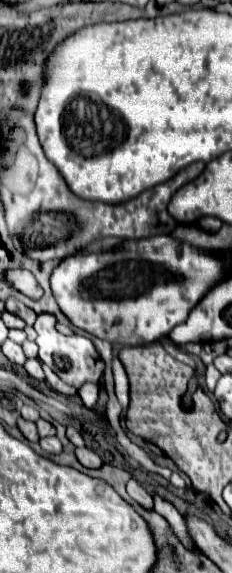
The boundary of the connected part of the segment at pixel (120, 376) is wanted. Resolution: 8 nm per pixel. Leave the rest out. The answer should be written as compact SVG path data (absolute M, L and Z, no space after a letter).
M114 357L114 361L112 361L112 371L114 371L114 383L116 383L116 397L118 397L122 407L128 407L128 401L130 401L130 397L128 397L128 377L126 377L126 371L124 371L118 357Z

